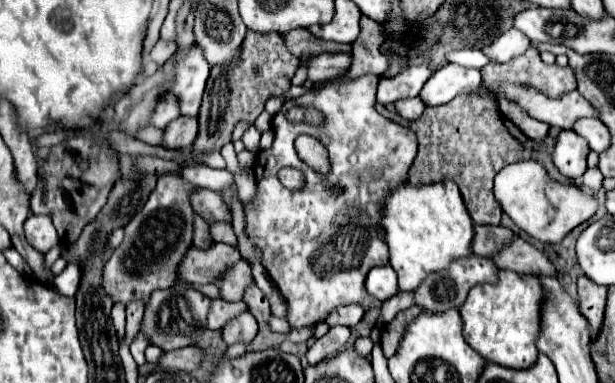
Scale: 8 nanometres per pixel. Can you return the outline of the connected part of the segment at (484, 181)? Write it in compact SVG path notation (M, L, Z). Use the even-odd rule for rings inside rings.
M457 96L445 104L445 114L423 114L421 118L413 121L404 120L378 102L375 108L382 116L415 130L419 138L419 152L409 170L409 182L431 184L439 180L455 180L461 188L463 202L475 224L501 222L503 210L493 196L493 178L507 164L533 158L547 168L551 178L565 184L575 184L575 180L561 178L559 170L555 170L551 162L551 150L555 146L555 138L547 136L545 144L529 140L511 120L507 120L501 112L497 112L497 102L491 102L491 98ZM475 194L485 194L485 198L477 198Z

